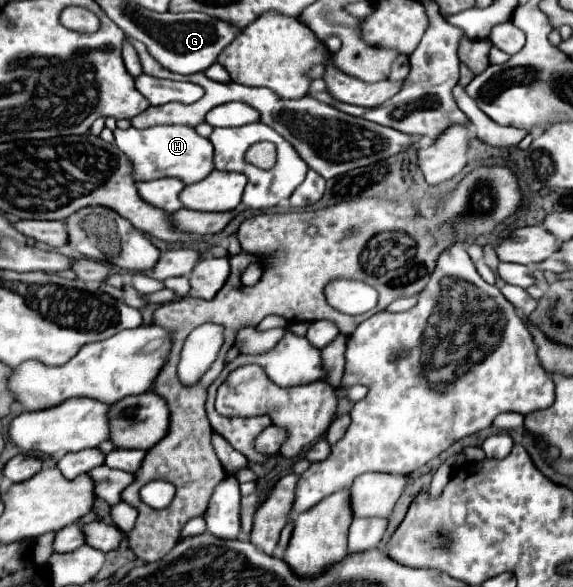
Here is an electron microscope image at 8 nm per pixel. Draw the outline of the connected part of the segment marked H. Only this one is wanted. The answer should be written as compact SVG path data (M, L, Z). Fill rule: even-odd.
M160 124L152 128L128 128L128 130L114 130L114 138L118 148L132 160L136 180L156 180L156 178L180 178L186 184L194 184L206 178L214 170L214 146L208 138L202 138L190 126L174 126L174 124Z

